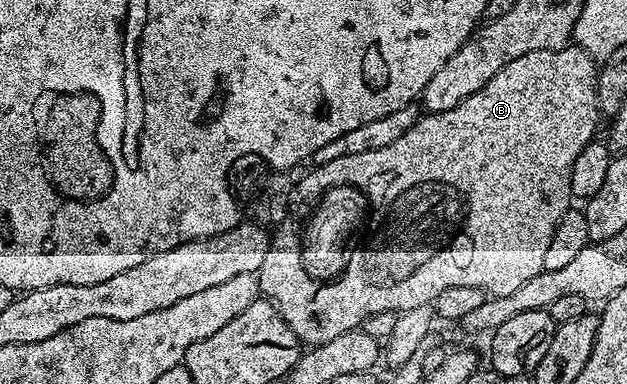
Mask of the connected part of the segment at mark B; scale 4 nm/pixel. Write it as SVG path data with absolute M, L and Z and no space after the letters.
M570 44L561 46L558 50L540 50L539 52L527 52L527 56L519 56L519 60L511 60L479 92L467 96L455 108L447 112L438 114L426 113L417 119L417 123L395 144L387 144L387 148L375 148L375 152L359 152L355 156L339 156L336 160L318 162L306 172L303 180L293 190L293 198L313 198L320 199L321 196L336 186L354 186L368 198L367 227L369 226L369 238L365 238L357 247L351 250L352 261L349 262L345 270L333 281L318 282L311 276L305 274L301 263L301 235L302 227L297 226L297 222L292 216L286 217L272 231L269 239L269 251L267 256L263 256L263 264L257 269L257 285L260 293L270 299L277 310L287 320L291 332L306 347L322 346L327 340L335 340L335 336L343 336L343 332L351 332L366 325L368 318L373 318L377 314L377 306L397 306L401 310L419 308L426 304L432 304L439 296L439 292L447 288L456 286L477 286L485 291L486 295L498 298L499 296L511 296L511 292L516 292L531 276L539 276L539 272L545 269L543 259L547 252L547 247L551 245L551 236L563 220L563 216L571 208L571 168L575 164L575 156L583 152L583 148L588 142L594 141L597 125L603 121L603 115L599 108L597 99L597 71L598 63L581 46Z

